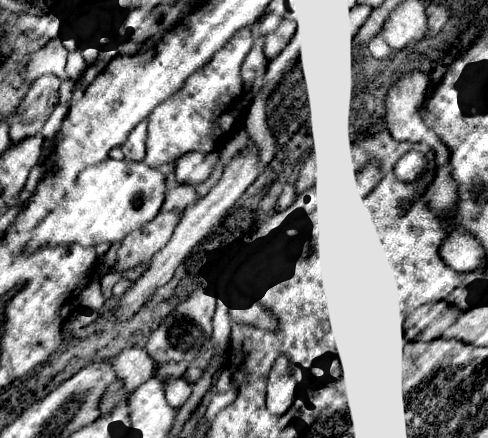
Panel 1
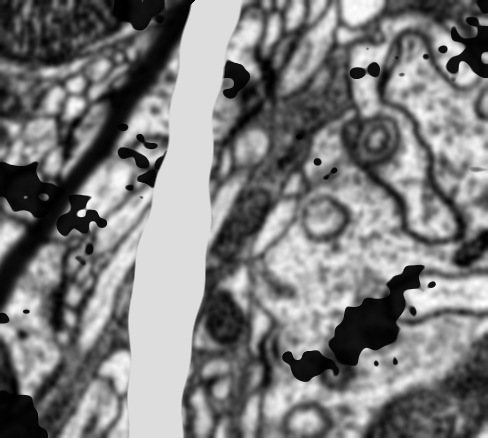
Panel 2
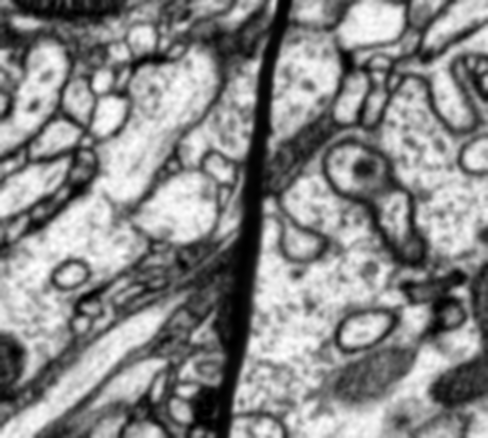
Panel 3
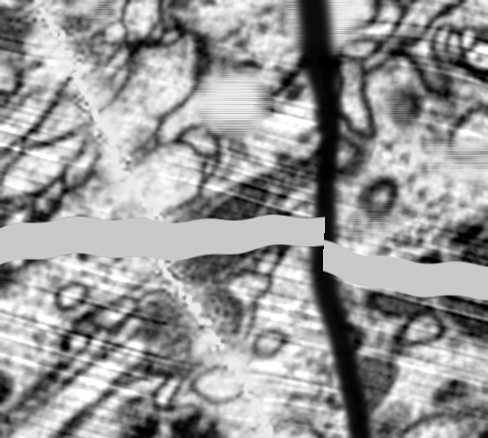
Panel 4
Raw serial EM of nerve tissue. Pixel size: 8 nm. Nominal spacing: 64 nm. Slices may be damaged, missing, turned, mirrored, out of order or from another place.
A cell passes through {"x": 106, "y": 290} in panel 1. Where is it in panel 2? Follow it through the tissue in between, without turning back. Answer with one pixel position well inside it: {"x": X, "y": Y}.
{"x": 85, "y": 272}

